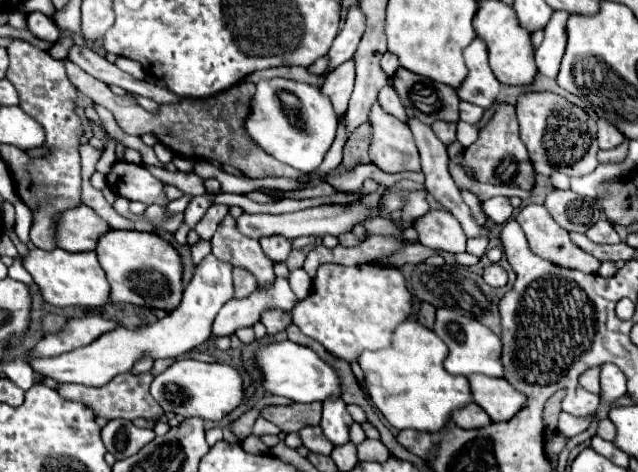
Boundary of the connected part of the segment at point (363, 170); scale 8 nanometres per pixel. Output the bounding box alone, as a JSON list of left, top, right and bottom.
[325,163,423,191]

